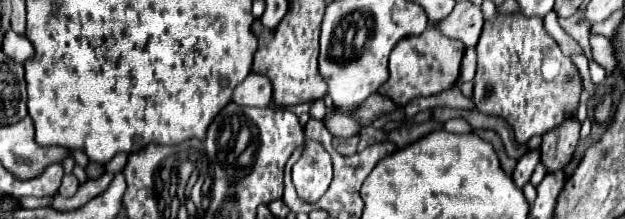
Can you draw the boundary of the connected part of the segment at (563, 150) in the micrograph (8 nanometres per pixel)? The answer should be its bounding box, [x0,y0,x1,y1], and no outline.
[541,119,581,173]

